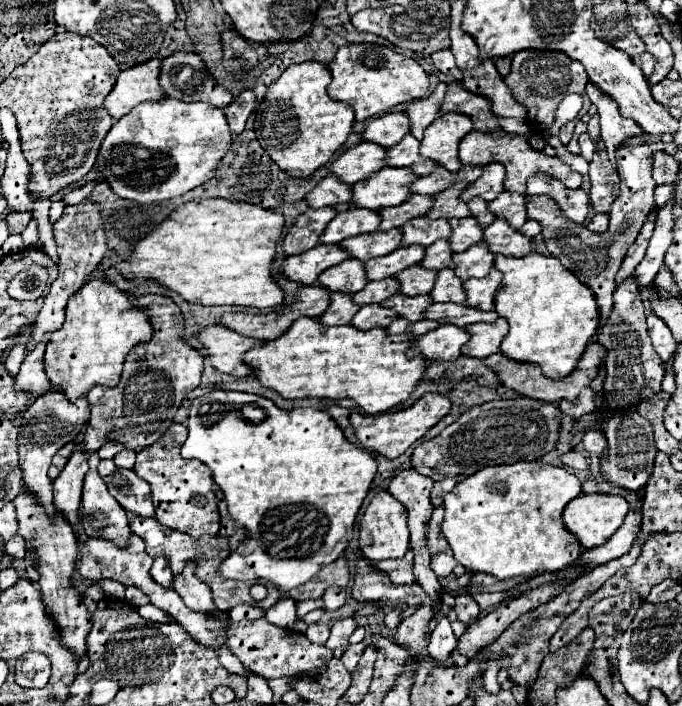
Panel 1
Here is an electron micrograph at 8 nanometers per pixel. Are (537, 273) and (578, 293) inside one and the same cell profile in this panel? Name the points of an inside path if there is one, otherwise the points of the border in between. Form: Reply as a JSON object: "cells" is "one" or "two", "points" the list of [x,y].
{"cells":"one","points":[[553,288]]}

